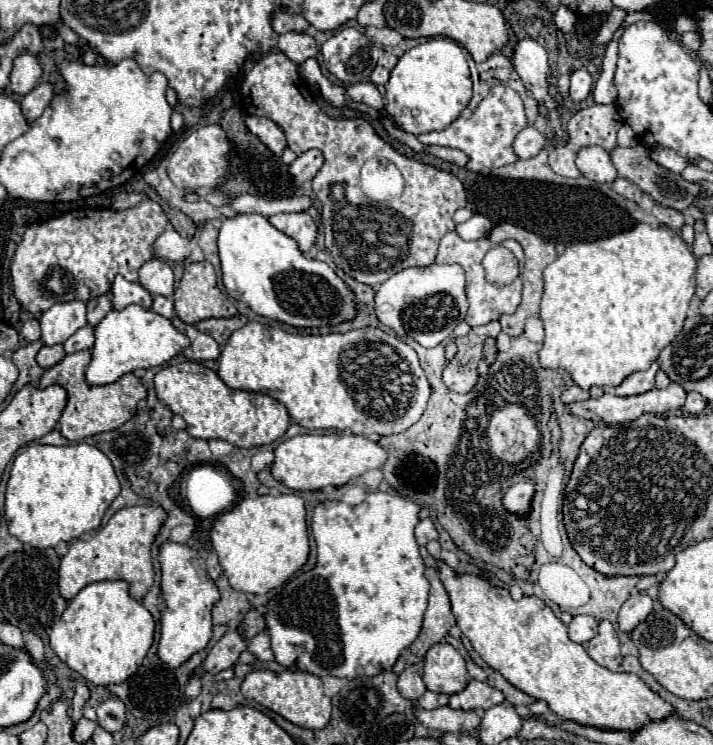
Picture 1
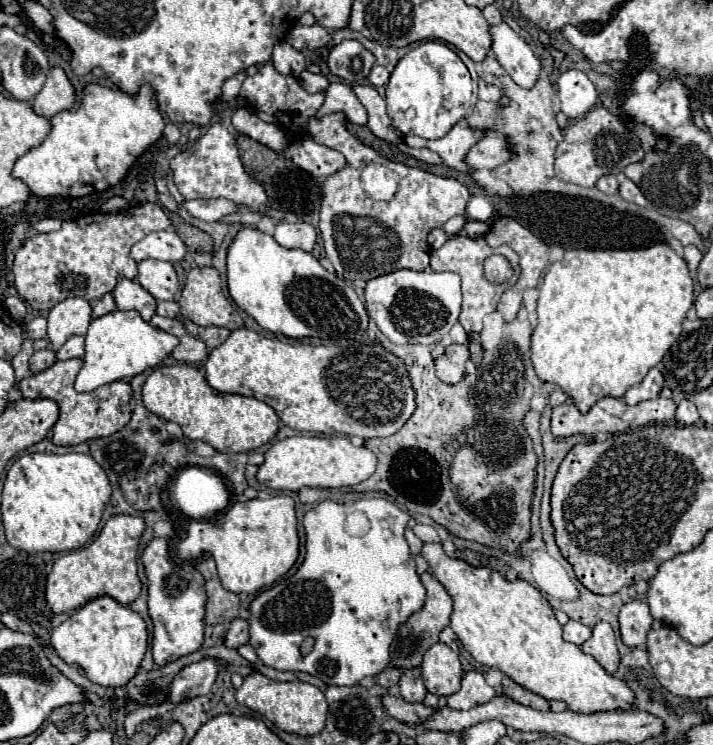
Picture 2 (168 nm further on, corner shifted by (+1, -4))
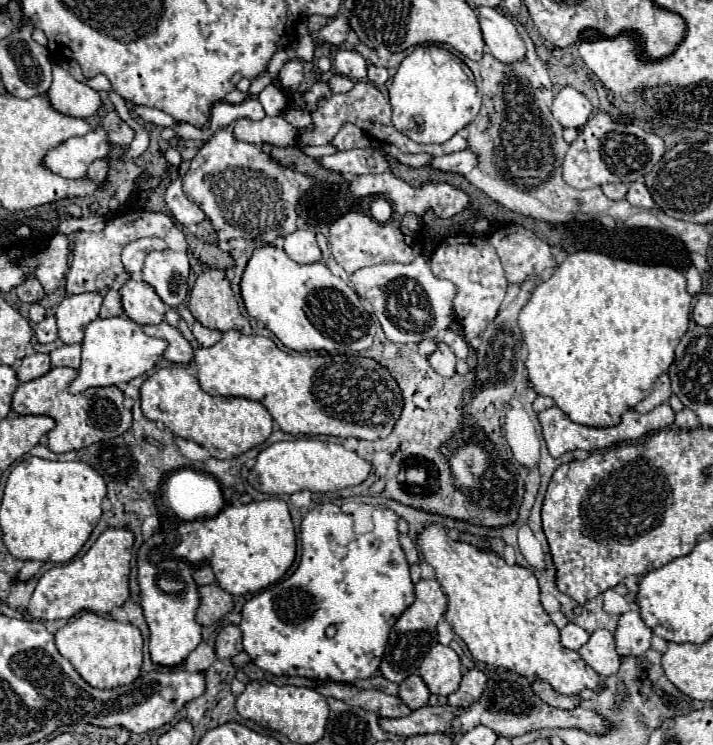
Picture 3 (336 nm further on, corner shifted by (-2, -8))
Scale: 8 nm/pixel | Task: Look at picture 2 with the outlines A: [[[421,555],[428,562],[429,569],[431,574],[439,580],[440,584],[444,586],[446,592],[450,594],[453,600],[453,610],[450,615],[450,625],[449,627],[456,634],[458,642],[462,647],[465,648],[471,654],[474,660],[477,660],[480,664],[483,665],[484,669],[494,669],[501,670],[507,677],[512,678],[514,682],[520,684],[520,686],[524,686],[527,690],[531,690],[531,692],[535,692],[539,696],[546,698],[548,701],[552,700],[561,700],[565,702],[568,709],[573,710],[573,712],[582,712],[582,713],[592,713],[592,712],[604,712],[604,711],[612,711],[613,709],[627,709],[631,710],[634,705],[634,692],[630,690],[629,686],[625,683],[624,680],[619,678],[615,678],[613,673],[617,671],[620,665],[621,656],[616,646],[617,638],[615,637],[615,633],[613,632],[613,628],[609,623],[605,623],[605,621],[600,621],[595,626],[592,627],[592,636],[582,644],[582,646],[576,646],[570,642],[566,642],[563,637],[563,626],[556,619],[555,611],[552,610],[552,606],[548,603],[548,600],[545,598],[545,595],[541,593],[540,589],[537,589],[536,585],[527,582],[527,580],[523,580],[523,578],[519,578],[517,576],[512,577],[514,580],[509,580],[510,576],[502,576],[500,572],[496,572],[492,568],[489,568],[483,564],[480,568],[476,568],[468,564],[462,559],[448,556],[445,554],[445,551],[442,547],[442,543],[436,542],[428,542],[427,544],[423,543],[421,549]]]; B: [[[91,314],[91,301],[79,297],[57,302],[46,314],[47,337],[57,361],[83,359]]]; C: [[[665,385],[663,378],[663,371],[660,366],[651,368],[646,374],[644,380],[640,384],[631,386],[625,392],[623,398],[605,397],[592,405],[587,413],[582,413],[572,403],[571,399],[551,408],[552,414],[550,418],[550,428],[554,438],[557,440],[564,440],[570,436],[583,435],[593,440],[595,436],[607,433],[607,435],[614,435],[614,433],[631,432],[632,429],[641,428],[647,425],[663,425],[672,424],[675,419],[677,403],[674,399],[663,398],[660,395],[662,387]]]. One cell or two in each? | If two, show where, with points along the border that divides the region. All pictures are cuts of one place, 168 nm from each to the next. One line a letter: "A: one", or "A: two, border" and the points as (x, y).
A: two, border (578, 647), (591, 655), (612, 674)
B: two, border (84, 336), (79, 334), (72, 335), (55, 351)
C: two, border (659, 395), (651, 399), (639, 401), (634, 405), (630, 405), (622, 399)

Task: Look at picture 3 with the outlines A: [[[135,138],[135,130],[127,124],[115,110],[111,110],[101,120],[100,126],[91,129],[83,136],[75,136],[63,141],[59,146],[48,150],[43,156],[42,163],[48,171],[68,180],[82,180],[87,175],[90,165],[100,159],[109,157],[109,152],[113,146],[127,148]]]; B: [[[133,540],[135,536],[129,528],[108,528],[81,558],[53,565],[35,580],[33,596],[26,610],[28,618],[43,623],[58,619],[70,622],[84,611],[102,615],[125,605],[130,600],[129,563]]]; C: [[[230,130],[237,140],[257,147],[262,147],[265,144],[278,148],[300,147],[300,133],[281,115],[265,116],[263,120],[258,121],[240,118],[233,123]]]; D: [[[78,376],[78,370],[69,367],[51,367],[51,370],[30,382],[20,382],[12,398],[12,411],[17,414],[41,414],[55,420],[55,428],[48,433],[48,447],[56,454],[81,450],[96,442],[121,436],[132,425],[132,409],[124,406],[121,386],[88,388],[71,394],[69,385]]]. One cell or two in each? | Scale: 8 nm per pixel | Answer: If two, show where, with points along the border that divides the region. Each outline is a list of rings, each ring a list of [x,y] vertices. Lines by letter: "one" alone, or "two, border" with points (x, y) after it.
A: one
B: one
C: one
D: one

